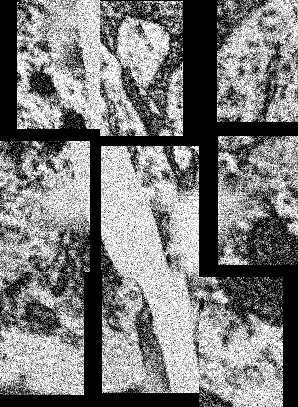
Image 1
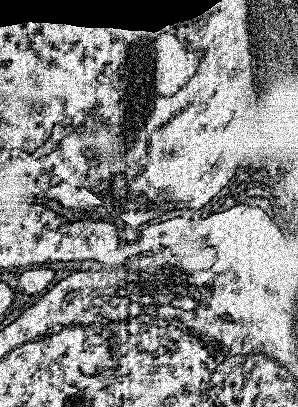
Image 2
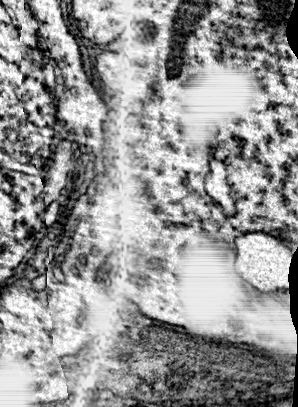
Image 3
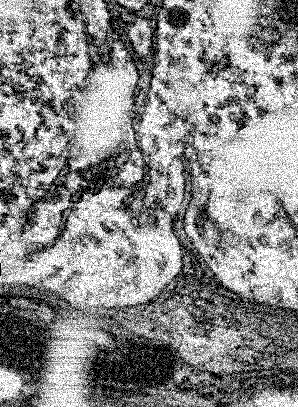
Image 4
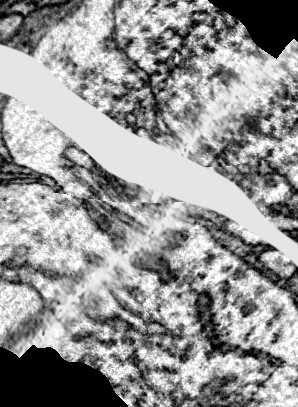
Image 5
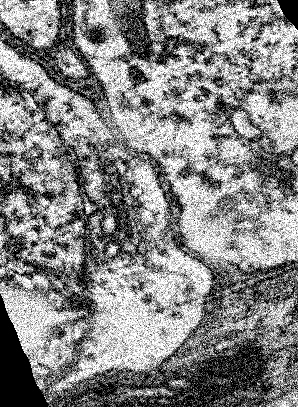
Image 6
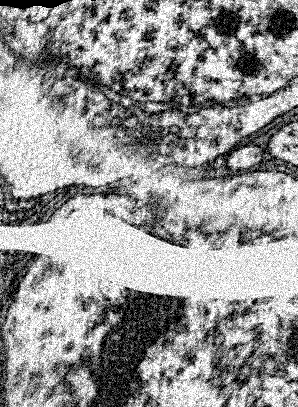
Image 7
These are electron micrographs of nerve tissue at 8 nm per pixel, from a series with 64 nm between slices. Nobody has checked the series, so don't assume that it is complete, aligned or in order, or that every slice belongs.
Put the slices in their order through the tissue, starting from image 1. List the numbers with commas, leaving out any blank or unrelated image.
1, 7, 2, 5, 4, 3, 6

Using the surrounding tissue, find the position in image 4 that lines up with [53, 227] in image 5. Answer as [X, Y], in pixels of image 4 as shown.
[244, 232]

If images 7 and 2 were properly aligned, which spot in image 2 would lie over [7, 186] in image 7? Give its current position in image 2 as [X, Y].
[270, 215]

